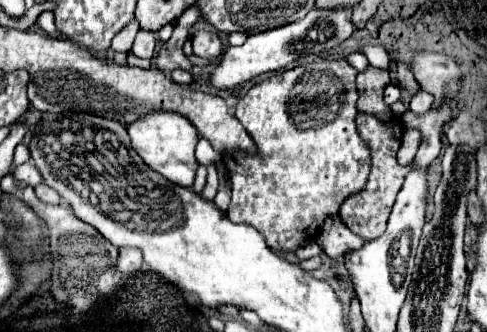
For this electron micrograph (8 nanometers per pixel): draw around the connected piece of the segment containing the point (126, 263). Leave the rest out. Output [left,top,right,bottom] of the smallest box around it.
[116,248,142,274]

